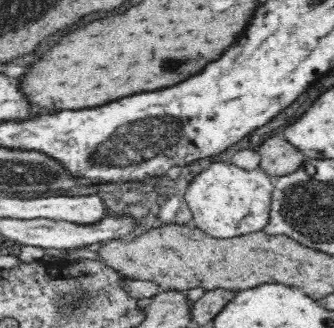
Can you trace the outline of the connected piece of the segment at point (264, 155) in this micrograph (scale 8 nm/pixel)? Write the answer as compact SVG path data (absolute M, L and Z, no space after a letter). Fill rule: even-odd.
M280 135L266 139L257 152L261 157L259 167L273 178L292 173L304 161L304 153Z

